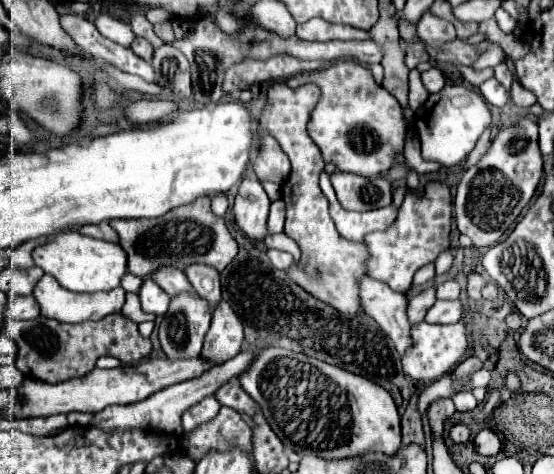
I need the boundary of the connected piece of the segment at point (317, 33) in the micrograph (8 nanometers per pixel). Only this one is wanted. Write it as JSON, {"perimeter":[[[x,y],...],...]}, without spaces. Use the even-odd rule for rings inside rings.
{"perimeter":[[[322,18],[308,20],[306,24],[300,24],[296,28],[296,36],[302,40],[370,40],[370,34],[364,30],[358,30],[354,26],[344,26],[344,24],[330,24],[324,22]]]}

